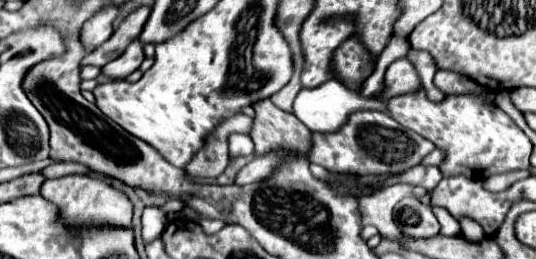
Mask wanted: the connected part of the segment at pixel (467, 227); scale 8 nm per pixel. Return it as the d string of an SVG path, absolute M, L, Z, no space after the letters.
M465 218L465 220L461 220L459 224L461 224L461 234L465 234L465 238L467 238L469 242L479 242L479 240L483 240L483 230L481 230L481 226L477 226L473 220Z

